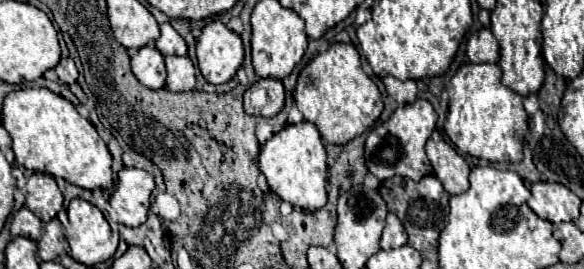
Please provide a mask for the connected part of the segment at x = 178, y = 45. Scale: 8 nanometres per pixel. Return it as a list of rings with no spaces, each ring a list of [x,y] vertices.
[[[161,24],[161,36],[157,40],[157,50],[163,56],[169,54],[177,54],[177,56],[187,56],[187,44],[185,40],[175,32],[175,28],[171,24]]]

